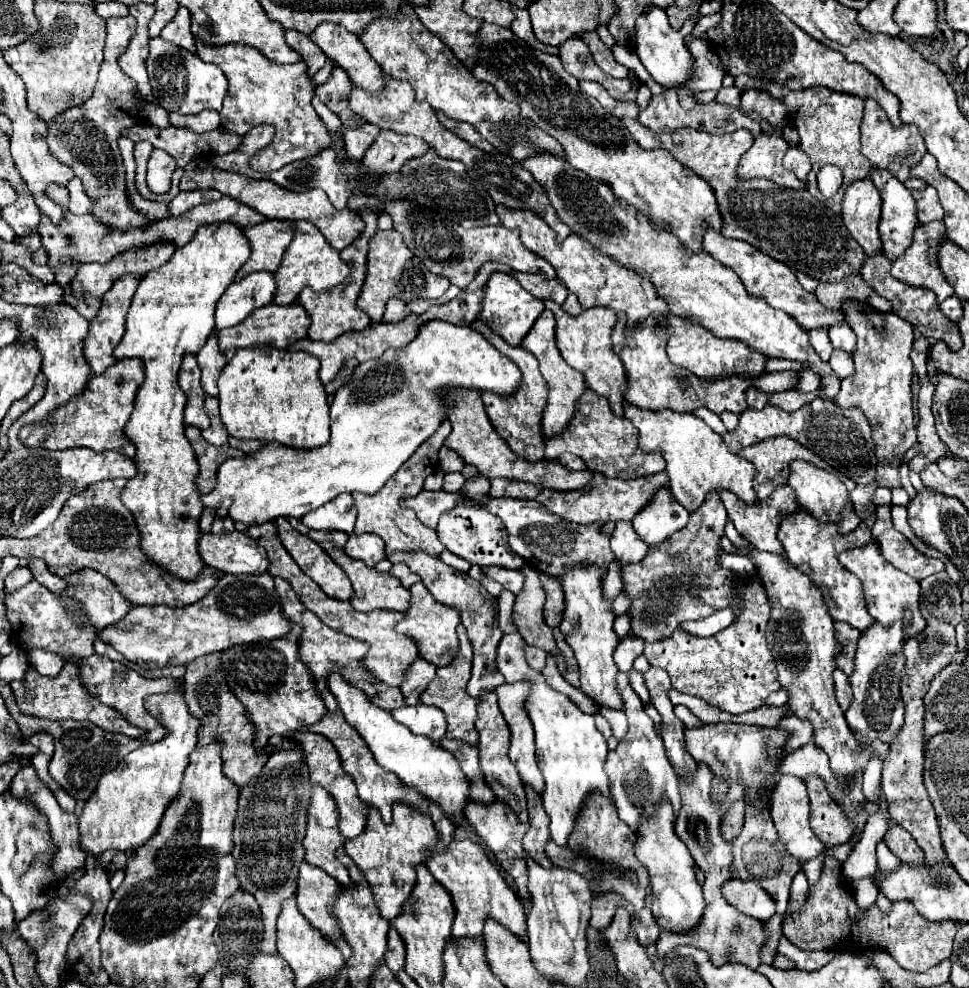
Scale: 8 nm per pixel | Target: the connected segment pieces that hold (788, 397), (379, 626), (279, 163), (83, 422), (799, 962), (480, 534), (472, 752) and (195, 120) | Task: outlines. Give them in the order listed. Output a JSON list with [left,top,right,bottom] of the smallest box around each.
[[769,390,821,412],[247,522,419,686],[195,40,361,186],[19,360,143,458],[779,936,831,970],[437,500,525,568],[441,738,481,778],[171,110,219,132]]

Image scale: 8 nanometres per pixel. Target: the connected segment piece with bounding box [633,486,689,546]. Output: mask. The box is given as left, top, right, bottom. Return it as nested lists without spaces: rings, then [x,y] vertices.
[[[665,486],[663,490],[655,492],[655,498],[651,498],[651,506],[647,506],[647,510],[641,510],[633,518],[633,528],[647,546],[659,546],[673,532],[681,530],[687,520],[689,512],[685,510],[685,506],[679,506],[669,486]]]

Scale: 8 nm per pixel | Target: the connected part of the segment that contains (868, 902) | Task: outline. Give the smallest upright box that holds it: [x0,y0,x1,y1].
[851,876,879,910]

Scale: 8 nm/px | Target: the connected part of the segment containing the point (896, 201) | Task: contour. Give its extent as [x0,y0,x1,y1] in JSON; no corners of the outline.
[871,168,917,260]

